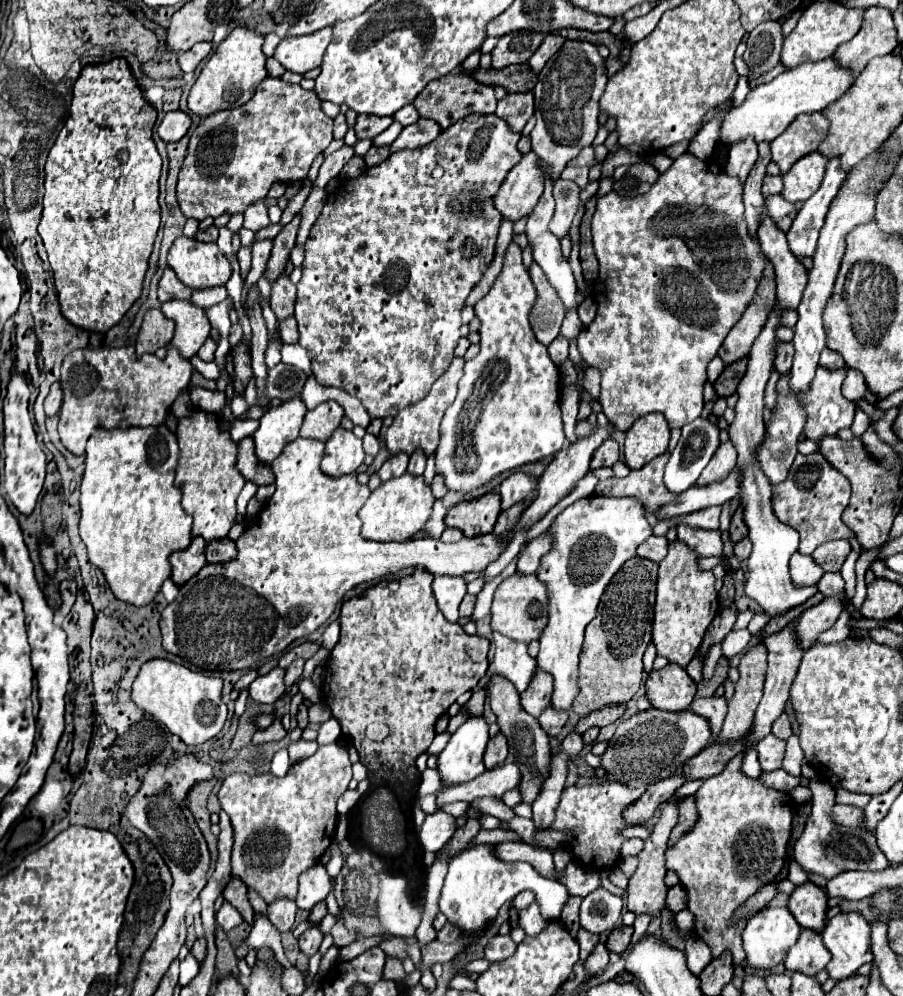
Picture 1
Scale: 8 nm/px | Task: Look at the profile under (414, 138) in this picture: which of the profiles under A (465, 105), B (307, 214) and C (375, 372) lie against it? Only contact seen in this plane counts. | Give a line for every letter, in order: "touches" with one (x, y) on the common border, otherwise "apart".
A: touches (432, 121)
B: apart
C: touches (418, 147)

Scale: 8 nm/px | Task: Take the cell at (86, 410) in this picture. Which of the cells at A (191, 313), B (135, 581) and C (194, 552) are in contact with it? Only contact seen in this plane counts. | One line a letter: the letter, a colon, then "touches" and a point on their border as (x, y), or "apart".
A: touches (179, 353)
B: touches (122, 428)
C: apart

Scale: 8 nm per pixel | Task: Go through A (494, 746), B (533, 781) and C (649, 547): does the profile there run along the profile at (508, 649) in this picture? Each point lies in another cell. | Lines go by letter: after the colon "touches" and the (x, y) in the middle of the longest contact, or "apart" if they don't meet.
A: apart
B: touches (503, 677)
C: apart

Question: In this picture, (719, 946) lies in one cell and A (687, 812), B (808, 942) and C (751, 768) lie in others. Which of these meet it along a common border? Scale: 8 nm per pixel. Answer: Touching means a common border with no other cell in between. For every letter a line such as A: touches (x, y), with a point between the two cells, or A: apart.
A: touches (693, 826)
B: apart
C: touches (743, 773)

